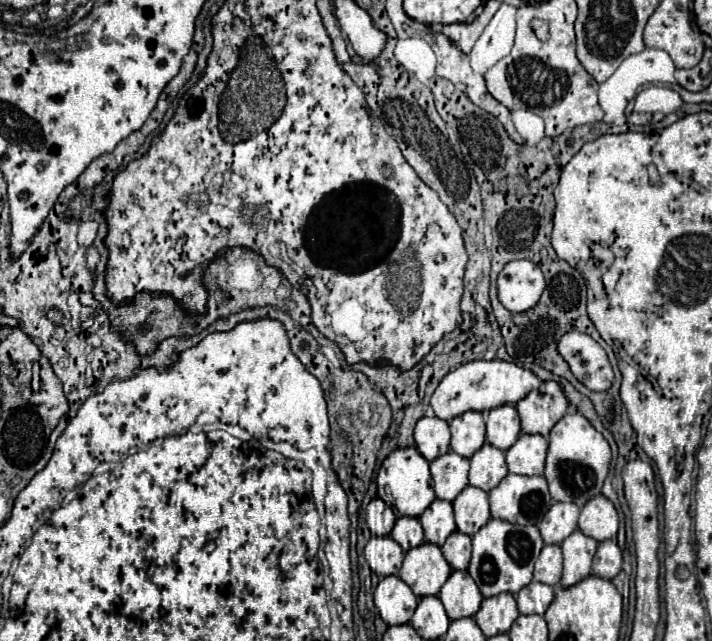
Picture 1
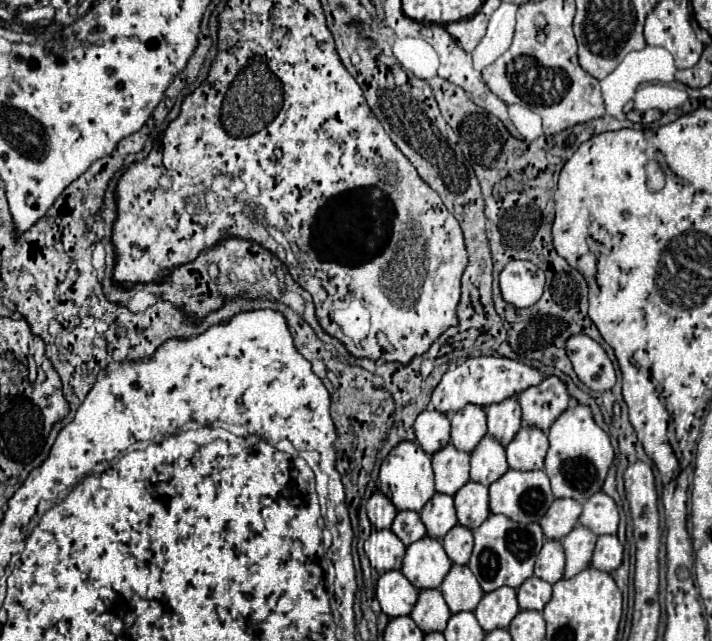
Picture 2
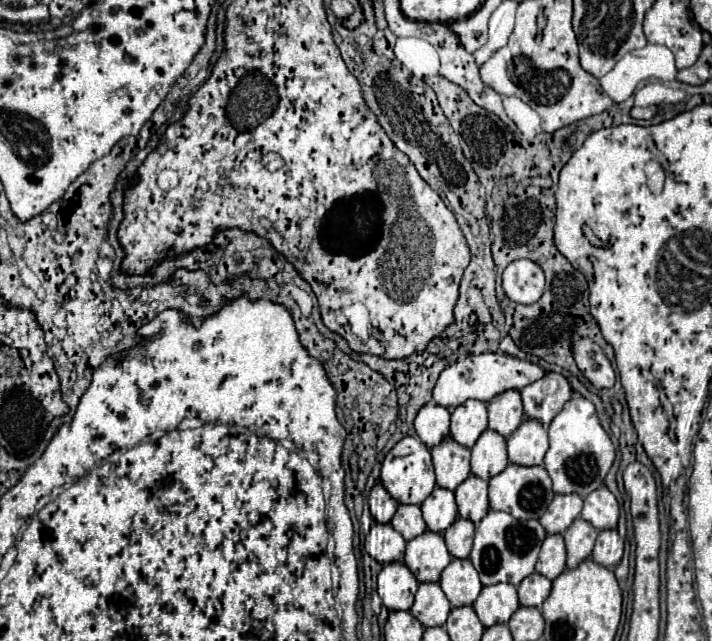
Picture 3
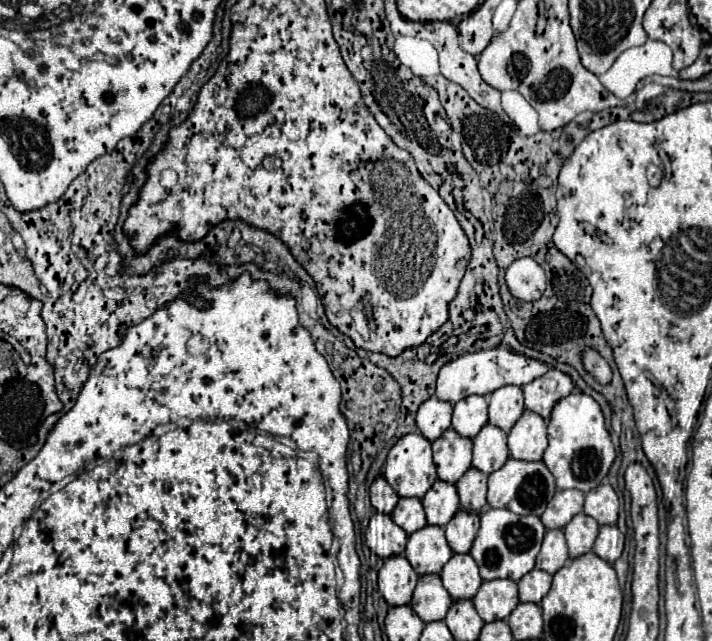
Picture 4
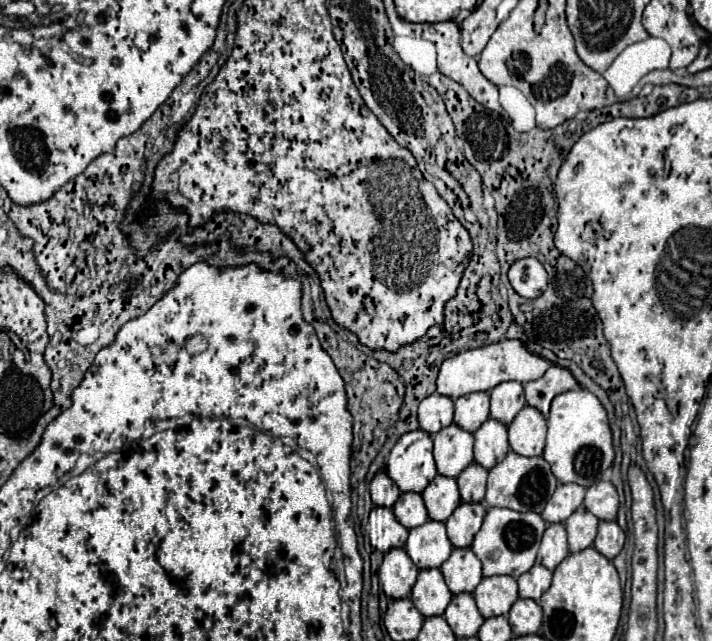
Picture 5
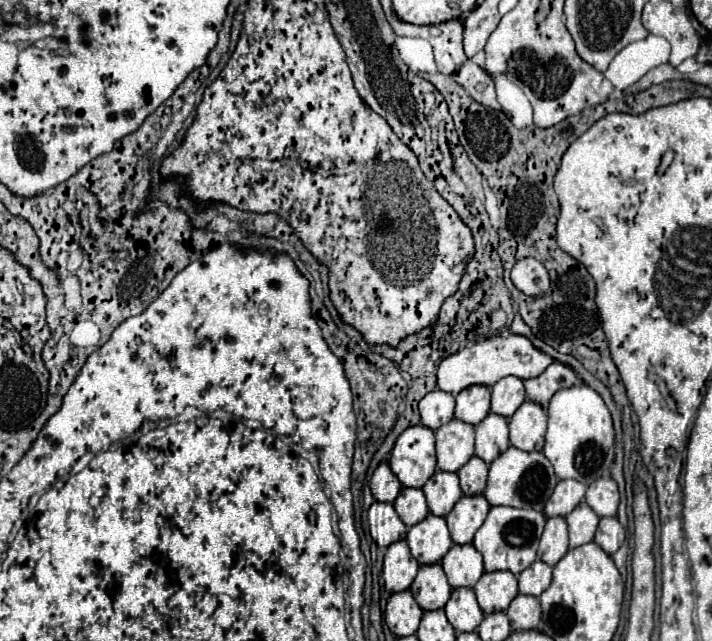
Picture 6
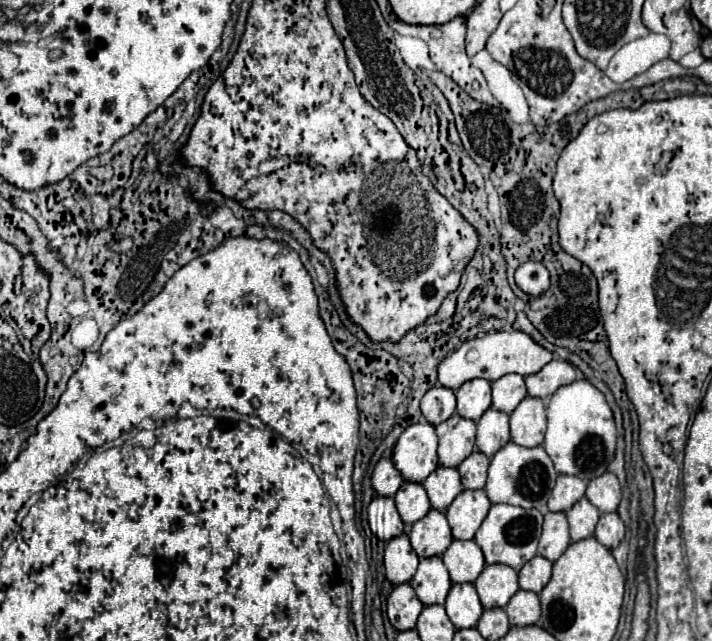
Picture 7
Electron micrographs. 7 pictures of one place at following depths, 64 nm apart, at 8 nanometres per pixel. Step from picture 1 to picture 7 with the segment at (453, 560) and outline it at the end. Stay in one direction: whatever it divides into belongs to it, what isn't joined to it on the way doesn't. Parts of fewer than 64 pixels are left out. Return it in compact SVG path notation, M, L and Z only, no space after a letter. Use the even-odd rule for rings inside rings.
M462 490L446 508L452 536L458 540L472 540L490 506L484 490Z

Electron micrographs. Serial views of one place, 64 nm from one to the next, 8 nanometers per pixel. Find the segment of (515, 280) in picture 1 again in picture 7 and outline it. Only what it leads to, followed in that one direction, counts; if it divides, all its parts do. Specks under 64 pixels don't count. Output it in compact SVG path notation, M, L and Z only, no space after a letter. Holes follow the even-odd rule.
M526 262L516 270L516 284L522 292L530 296L542 296L550 288L550 276L544 264L540 262Z

